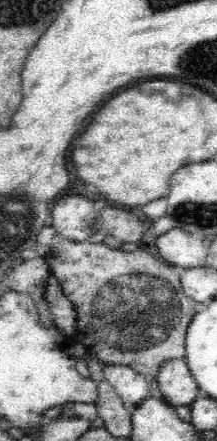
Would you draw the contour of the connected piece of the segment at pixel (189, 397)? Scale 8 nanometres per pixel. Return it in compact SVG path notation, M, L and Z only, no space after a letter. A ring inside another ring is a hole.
M173 358L161 365L156 381L170 406L190 406L199 396L198 385L194 380L185 358Z

